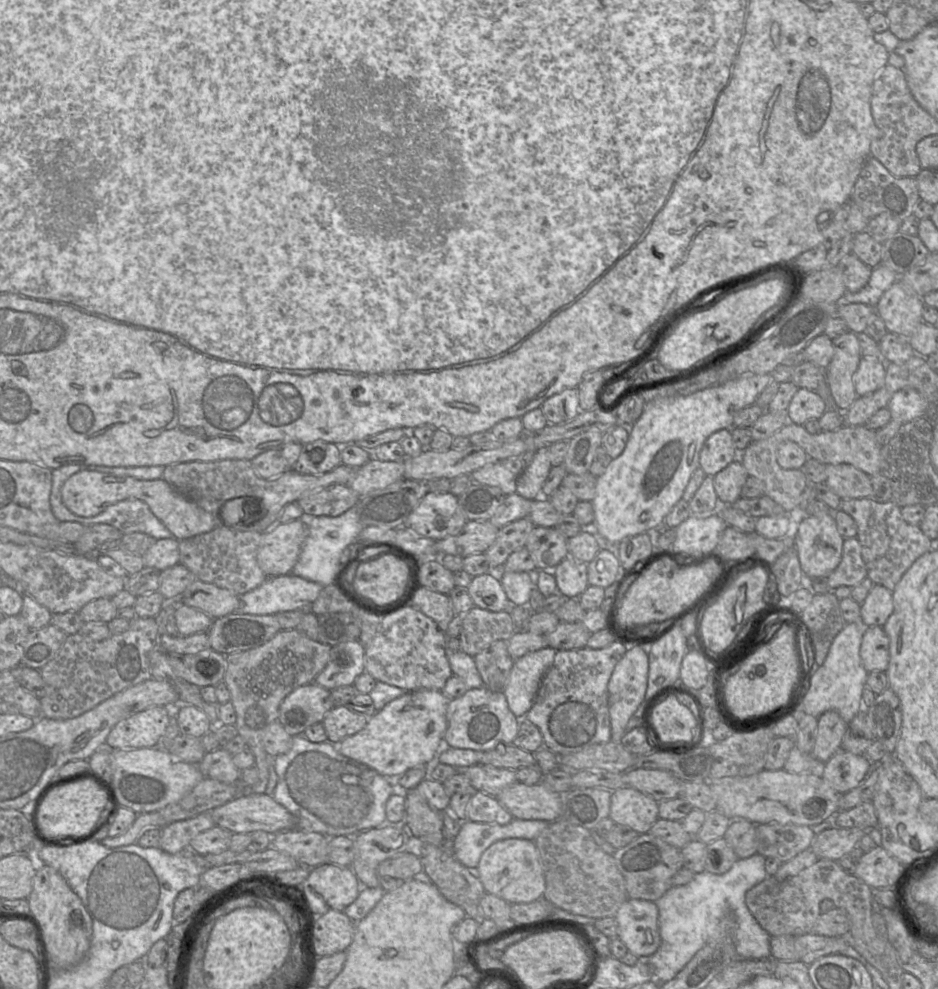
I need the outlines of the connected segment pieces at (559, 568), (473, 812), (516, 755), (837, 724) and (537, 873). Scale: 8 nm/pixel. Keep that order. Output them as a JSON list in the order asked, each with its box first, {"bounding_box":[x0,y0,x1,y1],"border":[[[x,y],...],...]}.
[{"bounding_box":[554,557,589,599],"border":[[[571,557],[565,558],[554,569],[557,593],[567,599],[578,599],[589,586],[587,564]]]},{"bounding_box":[466,791,512,824],"border":[[[473,791],[466,806],[466,820],[473,822],[508,824],[512,815],[493,796]]]},{"bounding_box":[480,744,537,771],"border":[[[499,744],[492,750],[483,751],[480,764],[513,771],[520,768],[537,767],[533,753],[520,749],[513,744]]]},{"bounding_box":[811,710,847,762],"border":[[[829,710],[821,714],[811,755],[820,762],[827,762],[840,750],[847,725],[835,711]]]},{"bounding_box":[475,838,545,904],"border":[[[509,838],[494,842],[482,853],[475,873],[485,892],[494,894],[510,904],[533,902],[544,895],[545,877],[533,840]]]}]

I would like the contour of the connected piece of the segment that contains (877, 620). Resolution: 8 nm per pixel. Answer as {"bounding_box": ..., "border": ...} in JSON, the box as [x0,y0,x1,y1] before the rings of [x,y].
{"bounding_box":[860,584,893,627],"border":[[[874,584],[860,607],[863,627],[883,627],[893,612],[892,592],[880,584]]]}

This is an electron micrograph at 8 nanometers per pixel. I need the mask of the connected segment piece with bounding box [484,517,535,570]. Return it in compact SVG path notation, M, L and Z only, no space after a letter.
M526 517L500 528L494 543L484 553L491 570L501 570L514 551L525 547L534 527L531 519Z

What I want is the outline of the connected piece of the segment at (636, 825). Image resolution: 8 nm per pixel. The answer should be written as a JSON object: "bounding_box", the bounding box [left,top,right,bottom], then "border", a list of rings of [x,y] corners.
{"bounding_box":[609,786,658,833],"border":[[[629,786],[611,791],[609,817],[615,824],[648,833],[658,818],[658,802]]]}

